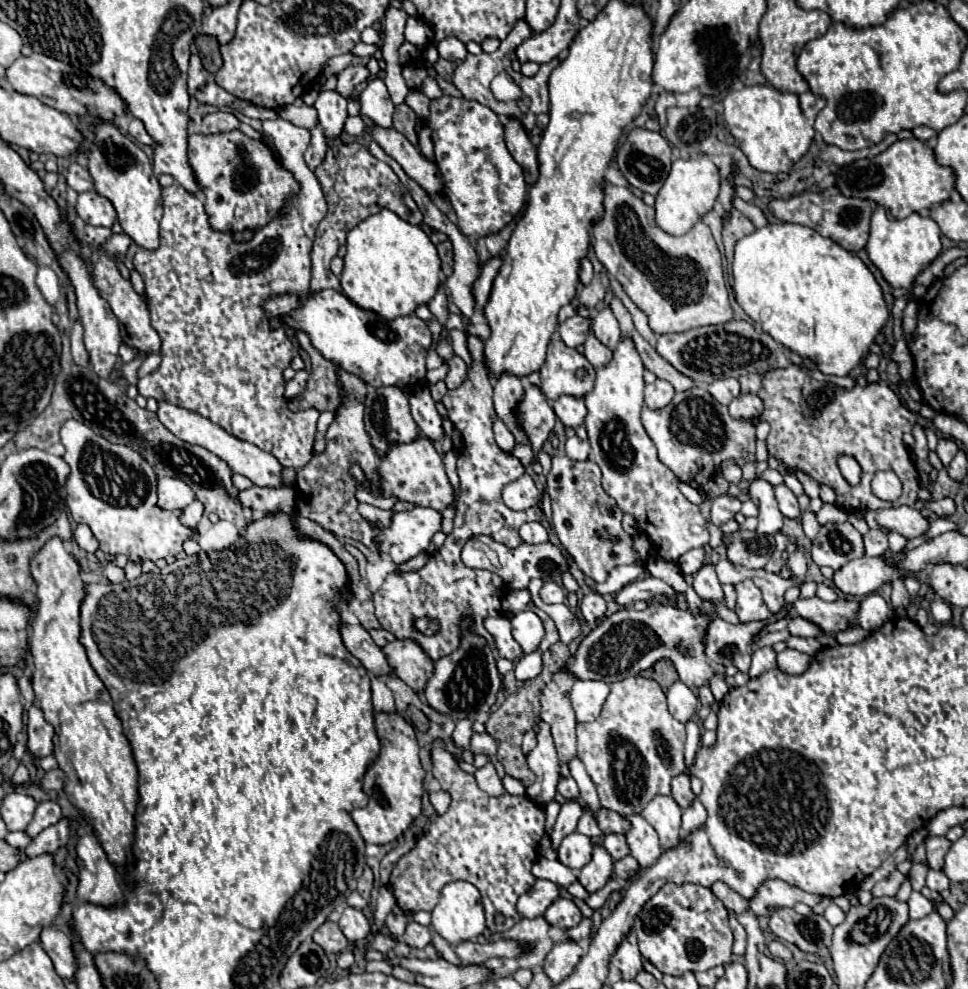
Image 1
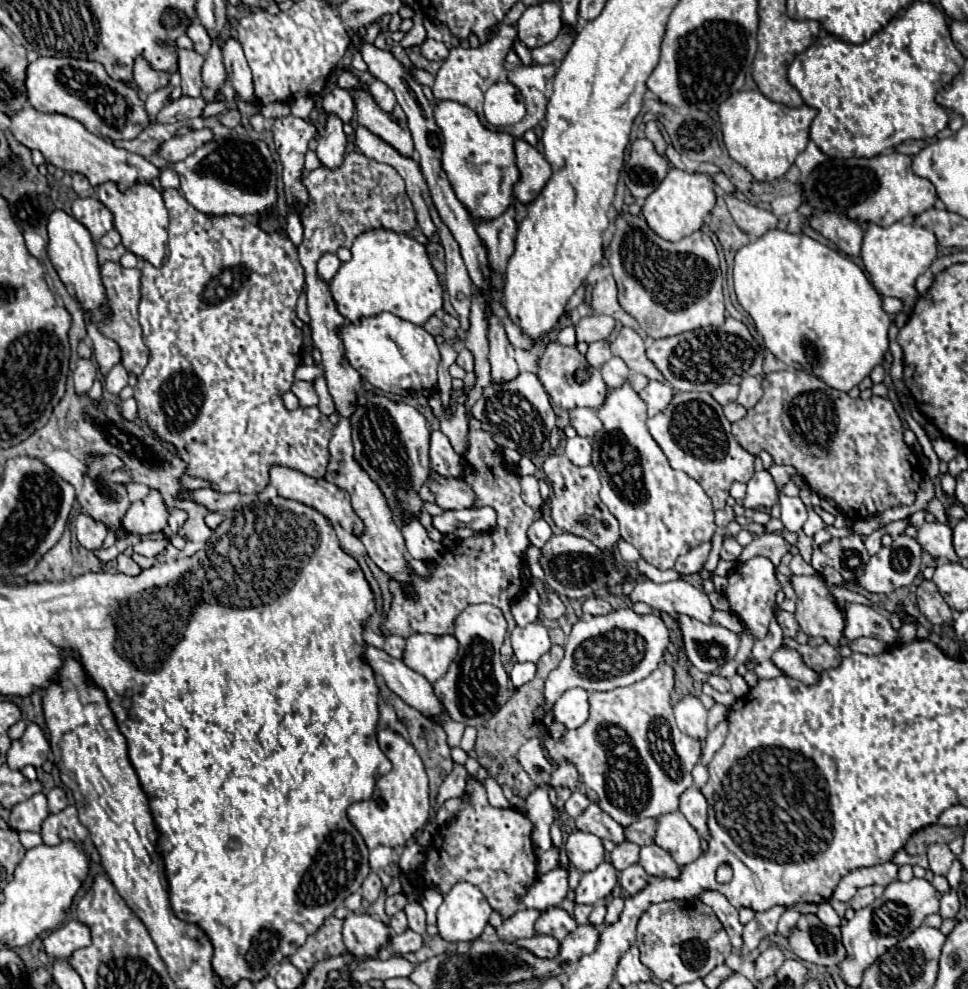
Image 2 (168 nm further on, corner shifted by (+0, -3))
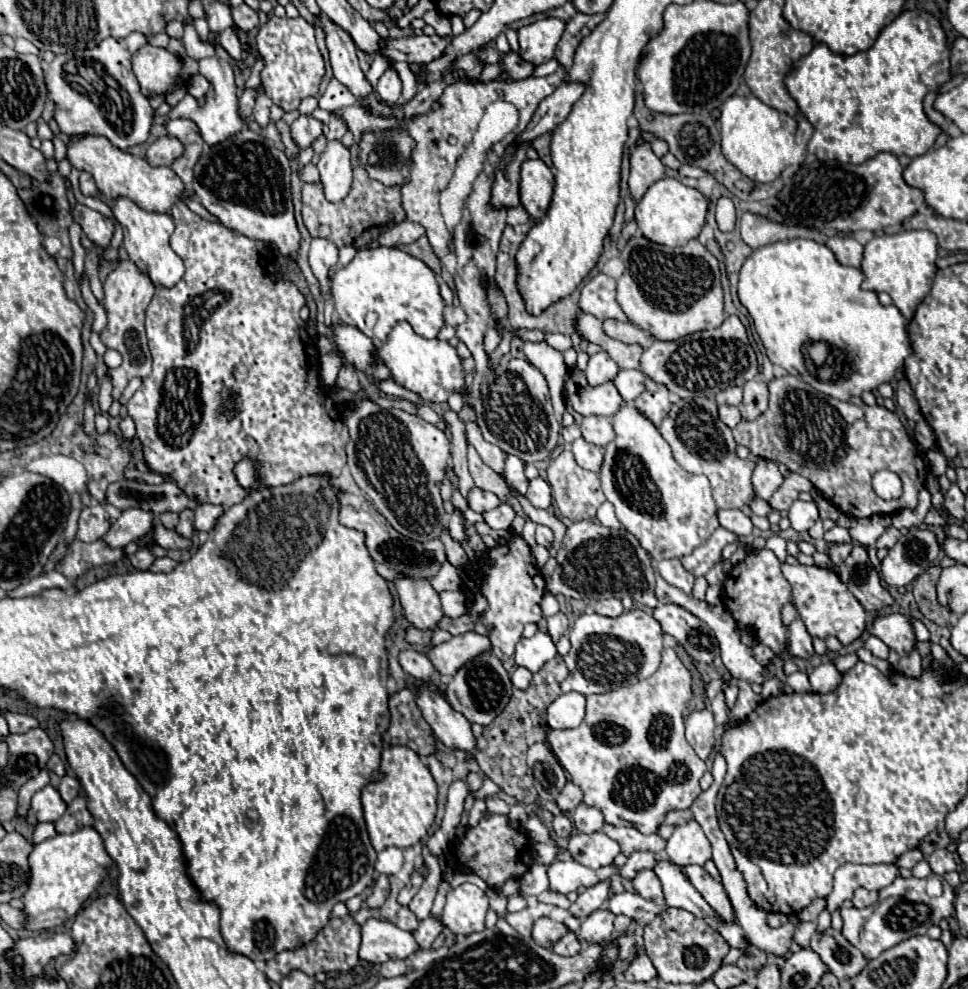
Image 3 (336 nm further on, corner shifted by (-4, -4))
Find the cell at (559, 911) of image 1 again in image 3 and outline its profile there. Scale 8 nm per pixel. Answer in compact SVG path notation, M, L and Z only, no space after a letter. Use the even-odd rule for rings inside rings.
M538 918L532 928L532 938L538 940L538 944L542 944L544 948L550 948L550 944L560 940L566 932L568 928L562 922L556 922L550 918Z

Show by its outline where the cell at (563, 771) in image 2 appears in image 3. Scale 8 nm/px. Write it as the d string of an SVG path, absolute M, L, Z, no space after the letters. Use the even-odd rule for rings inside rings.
M568 782L562 788L562 792L560 792L560 796L558 796L556 802L558 802L558 808L562 812L572 812L582 802L582 790L578 786L574 786L572 782Z

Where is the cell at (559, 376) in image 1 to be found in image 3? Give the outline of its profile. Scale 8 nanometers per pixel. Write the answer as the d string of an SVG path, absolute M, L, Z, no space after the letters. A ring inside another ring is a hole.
M576 366L570 368L570 372L566 374L564 400L568 406L574 408L574 412L582 416L590 416L590 414L612 416L624 402L622 396L618 400L618 390L612 382L592 388L586 380L586 374Z

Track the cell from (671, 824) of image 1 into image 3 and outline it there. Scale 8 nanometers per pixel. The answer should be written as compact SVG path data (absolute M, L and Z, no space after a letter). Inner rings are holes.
M688 820L686 824L674 828L674 834L666 844L666 854L678 866L704 866L712 858L710 842L694 820Z

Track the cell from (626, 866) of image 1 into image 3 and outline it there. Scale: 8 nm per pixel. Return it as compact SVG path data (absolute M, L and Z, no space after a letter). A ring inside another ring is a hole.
M642 870L632 878L632 888L646 900L662 902L662 886L658 884L658 876L652 870Z

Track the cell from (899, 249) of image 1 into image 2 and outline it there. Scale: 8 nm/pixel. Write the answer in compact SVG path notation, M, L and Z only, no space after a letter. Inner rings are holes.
M902 221L890 227L868 225L862 243L862 261L870 275L870 283L880 295L902 299L906 311L904 315L912 311L918 299L918 291L914 287L916 279L930 267L930 263L936 259L936 253L938 253L936 235L930 229L918 227L914 223L902 223Z

